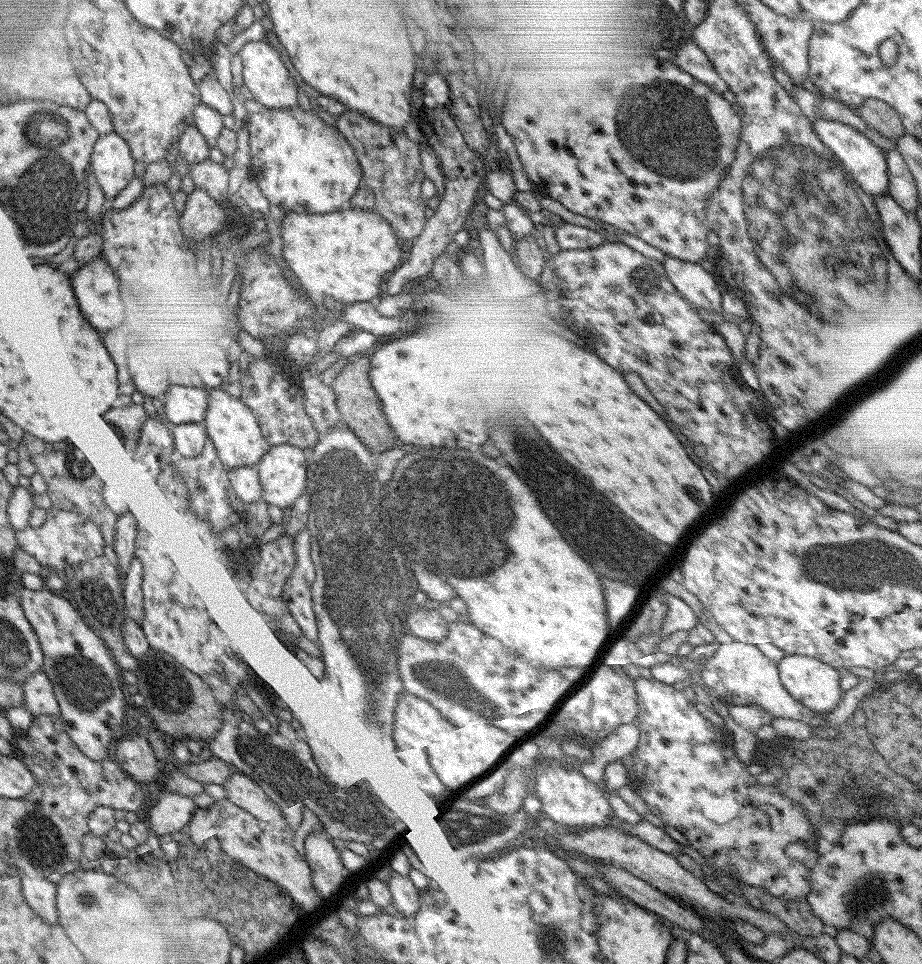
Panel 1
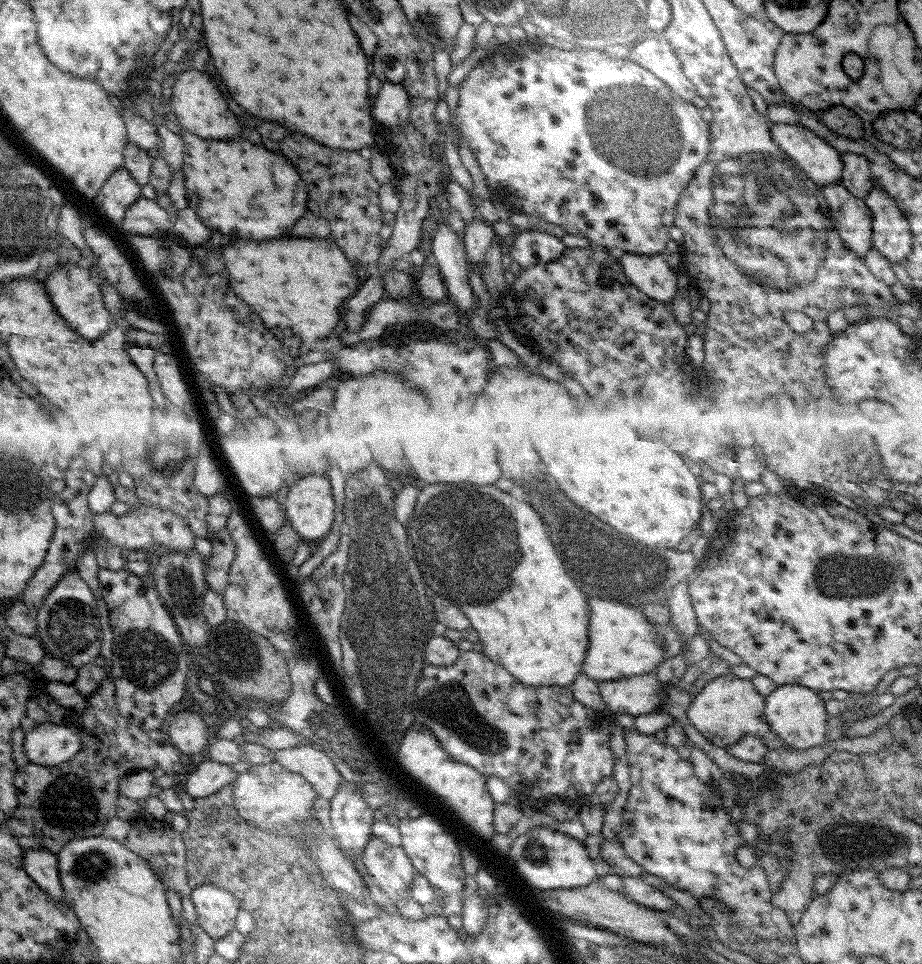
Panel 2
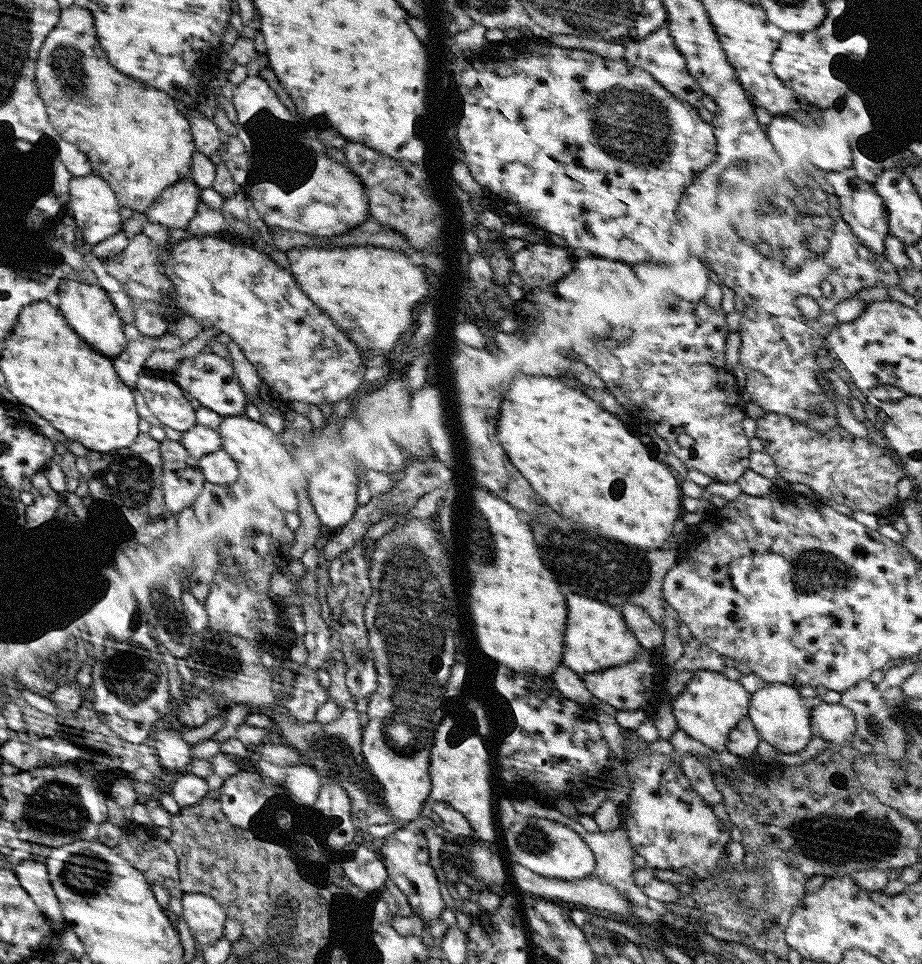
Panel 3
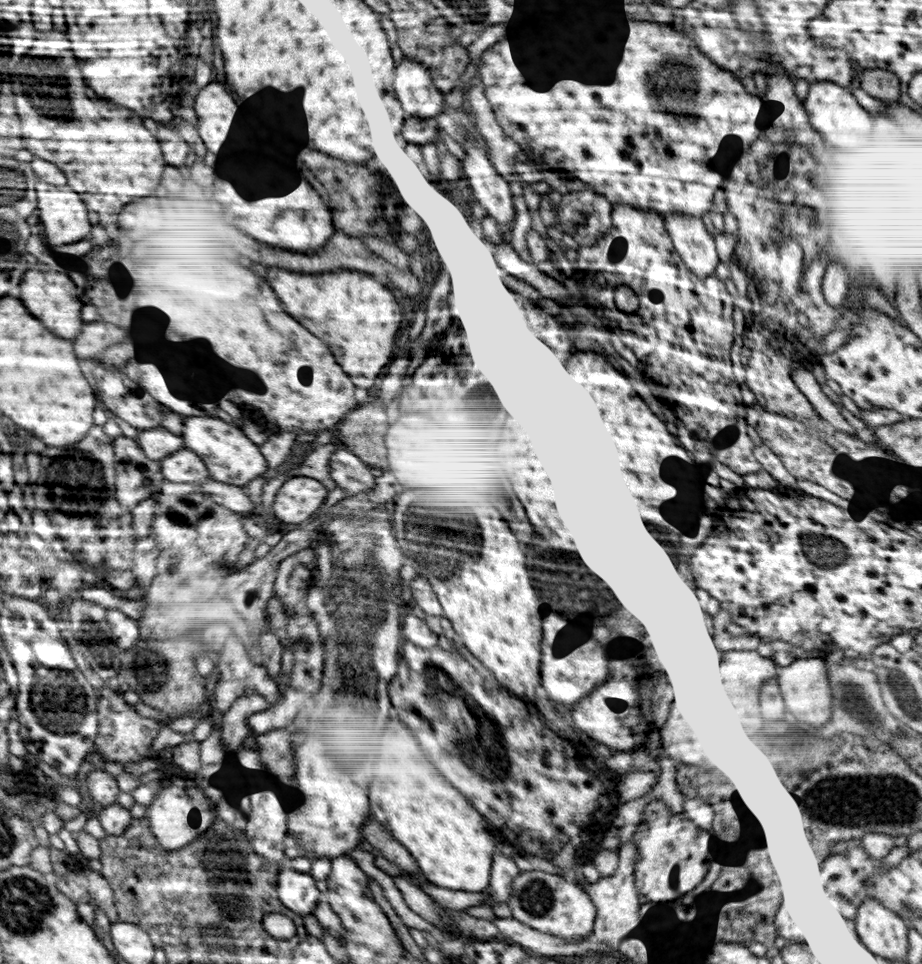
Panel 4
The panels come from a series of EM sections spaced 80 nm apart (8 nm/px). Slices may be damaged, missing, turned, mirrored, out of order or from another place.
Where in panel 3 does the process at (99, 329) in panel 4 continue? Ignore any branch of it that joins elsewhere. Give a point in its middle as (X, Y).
(131, 364)

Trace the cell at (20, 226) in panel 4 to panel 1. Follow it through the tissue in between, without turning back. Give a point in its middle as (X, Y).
(10, 178)

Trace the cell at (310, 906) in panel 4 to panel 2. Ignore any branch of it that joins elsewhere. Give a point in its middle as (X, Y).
(389, 866)

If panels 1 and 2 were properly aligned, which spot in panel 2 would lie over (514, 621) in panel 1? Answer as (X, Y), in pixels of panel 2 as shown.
(513, 649)

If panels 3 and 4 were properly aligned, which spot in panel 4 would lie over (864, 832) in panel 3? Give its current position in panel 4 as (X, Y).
(883, 794)

